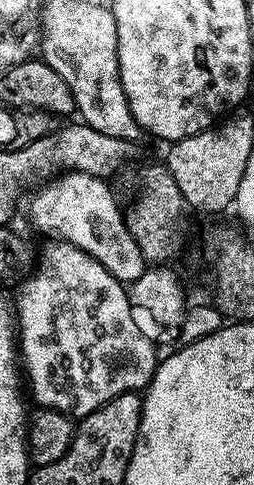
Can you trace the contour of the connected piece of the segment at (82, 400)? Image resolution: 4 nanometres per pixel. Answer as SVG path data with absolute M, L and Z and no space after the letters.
M51 239L48 242L44 249L38 250L37 264L34 266L33 272L22 278L23 286L19 289L19 301L17 297L17 349L21 354L21 369L25 374L26 384L27 381L31 384L30 400L32 402L35 400L34 404L40 409L56 409L62 413L68 413L73 419L82 419L85 415L97 411L97 407L109 403L109 399L113 399L117 395L146 390L147 384L151 382L151 376L155 374L157 364L155 349L157 349L157 345L145 335L141 335L137 323L133 323L133 311L129 307L124 282L109 275L109 271L105 271L105 267L101 267L101 263L97 263L97 259L93 259L77 246L70 245L62 239Z

